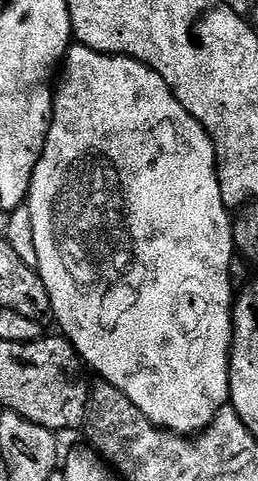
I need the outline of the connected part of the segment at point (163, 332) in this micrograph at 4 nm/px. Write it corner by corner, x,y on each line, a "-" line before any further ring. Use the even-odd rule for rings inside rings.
80,45
70,46
59,71
59,82
53,96
53,119
49,122
47,141
31,177
27,206
35,235
36,269
49,294
52,318
57,318
60,334
77,350
82,364
92,374
94,371
98,380
115,385
115,389
119,389
119,393
123,393
123,397
127,397
143,417
165,431
193,437
209,427
219,409
230,402
229,345
233,342
235,292
228,279
228,270
235,256
233,219
219,189
217,154
211,137
203,125
199,125
199,121
179,105
167,81
137,59
102,55

